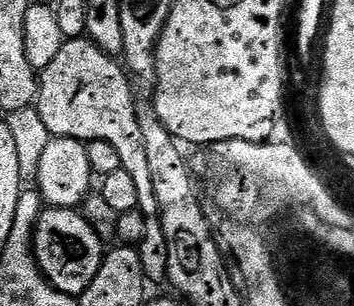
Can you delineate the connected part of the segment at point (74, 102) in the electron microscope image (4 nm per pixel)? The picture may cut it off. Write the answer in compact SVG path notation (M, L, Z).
M85 37L66 40L46 69L40 70L35 110L45 129L53 137L70 137L76 141L106 141L119 151L121 167L137 184L137 208L145 217L147 231L139 246L146 282L164 282L168 275L168 241L161 226L161 213L155 197L150 164L143 133L136 117L135 96L126 66L116 56L104 53L94 41Z

